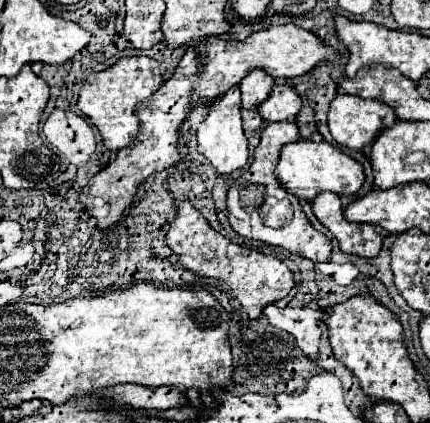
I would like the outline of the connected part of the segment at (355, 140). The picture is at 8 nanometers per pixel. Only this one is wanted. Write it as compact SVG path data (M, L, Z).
M339 93L331 105L329 105L329 131L333 139L341 147L349 147L353 151L363 151L367 145L371 145L379 133L387 127L393 127L397 123L397 115L393 109L381 105L381 101L365 101L353 95L343 95Z

